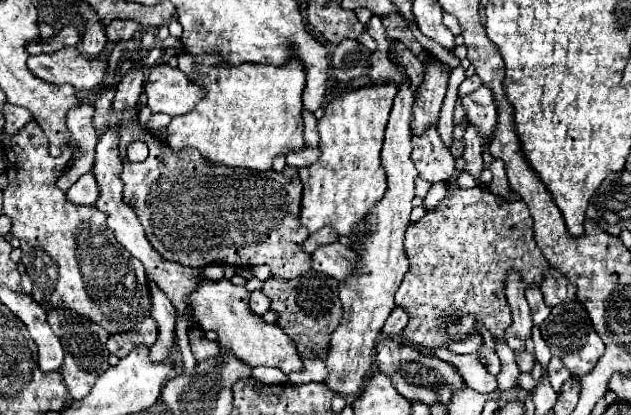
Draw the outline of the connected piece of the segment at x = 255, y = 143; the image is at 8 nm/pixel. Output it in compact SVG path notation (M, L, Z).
M187 53L179 55L179 69L201 83L207 95L193 111L171 119L167 127L167 145L173 151L181 151L189 145L199 149L203 159L209 163L255 171L271 169L277 155L303 151L303 65L299 61L291 61L283 67L257 63L217 67L217 63L217 57L203 57L203 61L193 61L187 57Z

